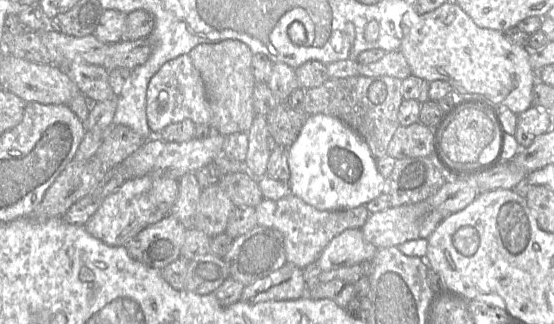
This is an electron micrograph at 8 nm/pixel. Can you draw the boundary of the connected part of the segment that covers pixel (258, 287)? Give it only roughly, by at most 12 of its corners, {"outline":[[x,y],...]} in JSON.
{"outline":[[286,263],[244,287],[239,301],[288,301],[306,293],[303,269]]}

